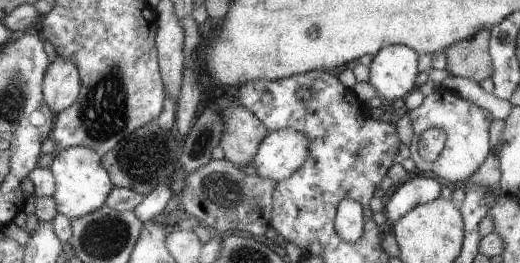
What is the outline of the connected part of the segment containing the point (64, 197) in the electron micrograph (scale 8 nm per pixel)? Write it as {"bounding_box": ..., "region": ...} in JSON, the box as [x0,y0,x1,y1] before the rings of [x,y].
{"bounding_box":[49,147,113,242],"region":[[[66,147],[58,151],[53,157],[49,169],[51,169],[53,181],[55,181],[52,198],[55,201],[57,211],[52,221],[53,233],[57,235],[59,241],[66,242],[71,237],[71,220],[87,215],[103,206],[105,198],[113,185],[109,175],[101,165],[97,152],[87,149],[87,147]]]}

